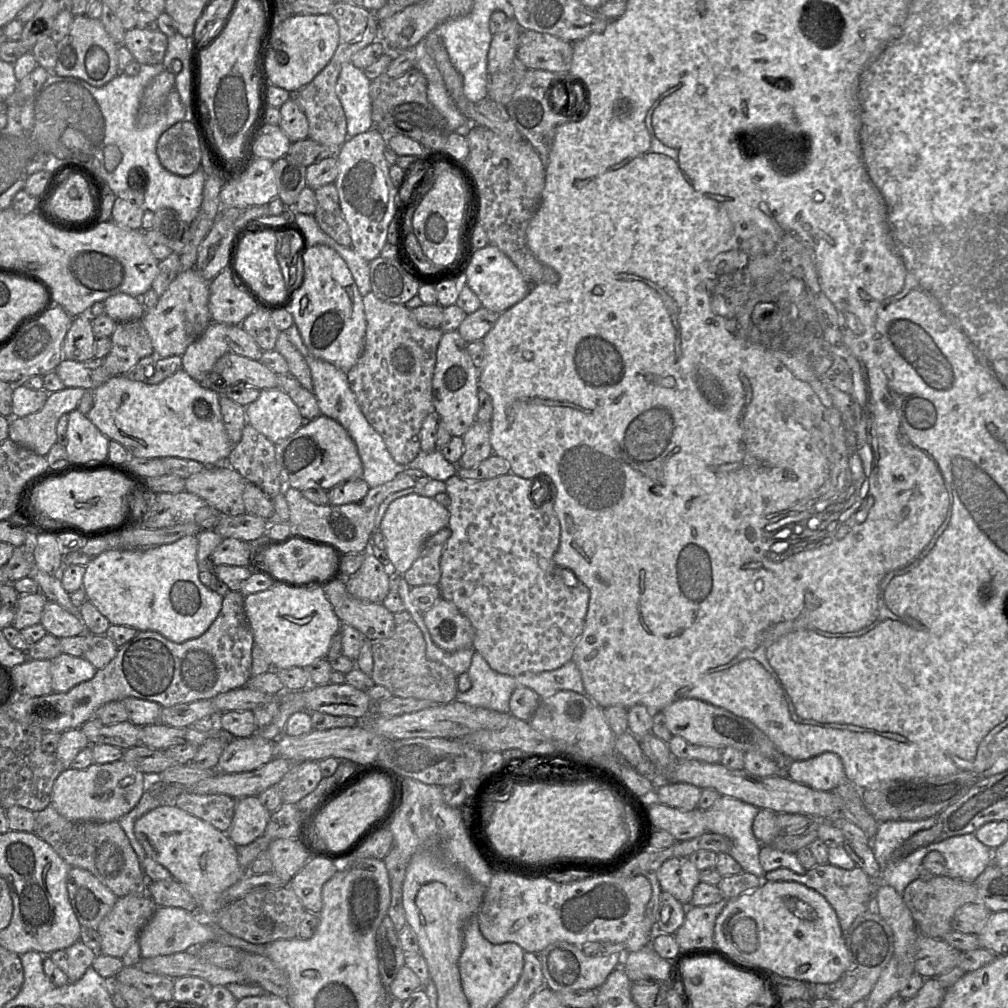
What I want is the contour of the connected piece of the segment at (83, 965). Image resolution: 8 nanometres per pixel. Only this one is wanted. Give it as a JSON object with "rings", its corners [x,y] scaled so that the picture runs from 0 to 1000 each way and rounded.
{"rings":[[[78,933],[64,941],[49,946],[49,949],[66,967],[68,974],[72,975],[83,967],[96,946],[98,945]]]}

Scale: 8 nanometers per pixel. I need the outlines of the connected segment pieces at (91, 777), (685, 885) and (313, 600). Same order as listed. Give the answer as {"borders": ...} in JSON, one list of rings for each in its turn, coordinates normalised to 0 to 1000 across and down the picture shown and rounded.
{"borders":[[[[121,753],[105,758],[92,757],[85,763],[66,761],[53,778],[50,798],[70,814],[116,814],[137,798],[146,773],[143,767]]],[[[668,850],[661,853],[652,865],[658,885],[684,899],[689,880],[694,876],[694,864],[683,850]]],[[[313,579],[308,583],[288,583],[272,580],[267,584],[242,592],[242,606],[250,625],[252,638],[266,652],[270,664],[305,662],[316,653],[322,653],[330,631],[337,626],[338,616],[332,609],[321,583]]]]}

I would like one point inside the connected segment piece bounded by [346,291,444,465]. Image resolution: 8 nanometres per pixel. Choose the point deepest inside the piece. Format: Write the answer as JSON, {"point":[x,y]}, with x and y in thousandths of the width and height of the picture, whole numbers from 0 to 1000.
{"point":[389,378]}

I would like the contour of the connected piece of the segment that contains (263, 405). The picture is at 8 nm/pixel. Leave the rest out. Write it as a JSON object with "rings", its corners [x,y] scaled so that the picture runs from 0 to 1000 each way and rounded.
{"rings":[[[278,385],[262,386],[257,394],[243,405],[245,420],[274,440],[300,424],[300,413],[288,393]]]}

